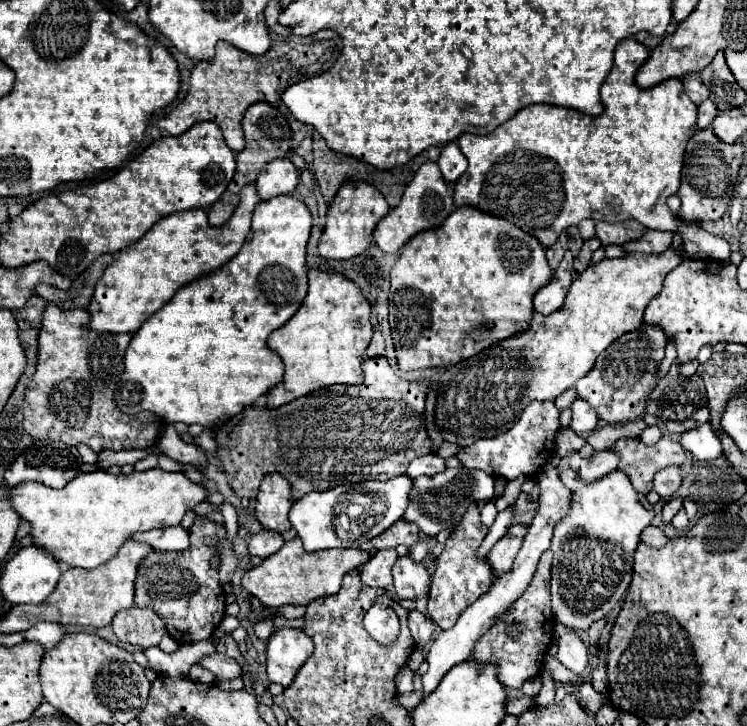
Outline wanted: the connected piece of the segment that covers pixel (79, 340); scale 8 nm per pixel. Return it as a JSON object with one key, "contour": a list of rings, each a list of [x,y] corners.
{"contour":[[[53,303],[47,305],[43,313],[43,327],[39,333],[37,371],[27,387],[25,403],[23,403],[23,415],[25,415],[23,425],[35,439],[53,439],[53,441],[63,441],[67,445],[85,443],[97,453],[103,449],[113,449],[113,451],[149,449],[157,437],[157,423],[143,425],[137,417],[129,417],[121,413],[113,401],[115,379],[123,373],[125,349],[131,341],[131,335],[121,333],[121,335],[103,337],[101,333],[101,339],[83,339],[83,335],[89,331],[89,327],[85,327],[83,323],[89,321],[91,315],[87,313],[87,309],[61,309]]]}

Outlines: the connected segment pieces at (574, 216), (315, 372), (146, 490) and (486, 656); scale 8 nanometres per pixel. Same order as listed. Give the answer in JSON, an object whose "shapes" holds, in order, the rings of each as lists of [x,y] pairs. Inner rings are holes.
{"shapes":[[[[623,39],[615,47],[615,61],[601,85],[605,111],[599,117],[575,109],[535,103],[519,109],[507,123],[491,135],[463,133],[457,139],[459,149],[469,161],[467,171],[455,183],[455,205],[473,205],[491,215],[513,221],[523,231],[535,235],[543,247],[551,247],[563,229],[579,225],[585,217],[603,221],[637,219],[643,227],[657,231],[679,232],[691,259],[729,261],[731,249],[723,237],[711,235],[696,223],[677,223],[667,207],[667,197],[675,195],[681,185],[681,169],[687,141],[697,131],[697,105],[689,99],[681,79],[667,79],[643,89],[635,83],[635,73],[647,59],[647,47],[635,39]]],[[[309,269],[309,293],[299,307],[299,311],[293,315],[289,323],[285,323],[281,329],[273,331],[269,335],[269,347],[281,355],[283,365],[285,365],[285,379],[279,387],[271,389],[269,393],[269,407],[281,407],[289,401],[295,401],[307,393],[313,393],[317,389],[335,385],[335,383],[345,383],[345,385],[359,385],[363,383],[363,357],[365,349],[369,347],[371,335],[373,335],[373,325],[369,321],[371,317],[371,303],[363,297],[359,287],[351,281],[345,279],[343,275],[337,273],[325,273],[319,269]]],[[[163,469],[133,471],[129,475],[93,471],[81,473],[63,489],[21,483],[21,487],[11,489],[11,499],[21,519],[33,525],[31,535],[35,545],[47,547],[69,567],[95,569],[111,561],[133,533],[179,525],[187,509],[207,501],[207,489],[201,483],[189,481],[183,473]]],[[[551,553],[541,555],[537,571],[529,587],[525,589],[525,593],[503,615],[499,615],[493,627],[475,643],[475,649],[473,649],[475,661],[489,661],[499,665],[499,679],[509,689],[521,687],[525,679],[539,677],[543,659],[553,641],[555,619],[551,615],[551,601],[549,601],[551,561],[553,561]]]]}

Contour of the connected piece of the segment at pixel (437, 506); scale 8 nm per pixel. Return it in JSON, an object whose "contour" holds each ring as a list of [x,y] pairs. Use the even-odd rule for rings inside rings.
{"contour":[[[467,467],[445,469],[443,473],[437,473],[431,477],[423,475],[415,479],[415,491],[411,491],[411,503],[403,519],[417,523],[425,535],[433,537],[441,529],[457,525],[471,503],[491,501],[491,499],[493,499],[493,477],[487,475],[485,471],[467,469]]]}

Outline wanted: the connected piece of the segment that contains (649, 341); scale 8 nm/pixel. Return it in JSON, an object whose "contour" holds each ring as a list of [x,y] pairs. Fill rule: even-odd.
{"contour":[[[647,323],[637,331],[621,335],[599,355],[595,367],[577,381],[577,395],[585,399],[605,423],[627,423],[643,417],[647,397],[655,387],[655,371],[665,355],[665,345],[663,331],[659,331],[659,327],[647,327]]]}

